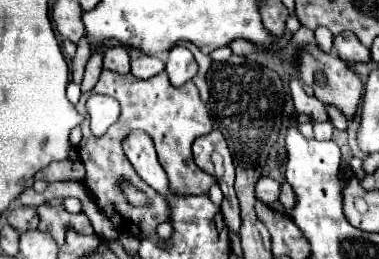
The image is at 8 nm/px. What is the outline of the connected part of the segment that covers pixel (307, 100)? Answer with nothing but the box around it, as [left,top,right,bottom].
[290,79,330,123]

